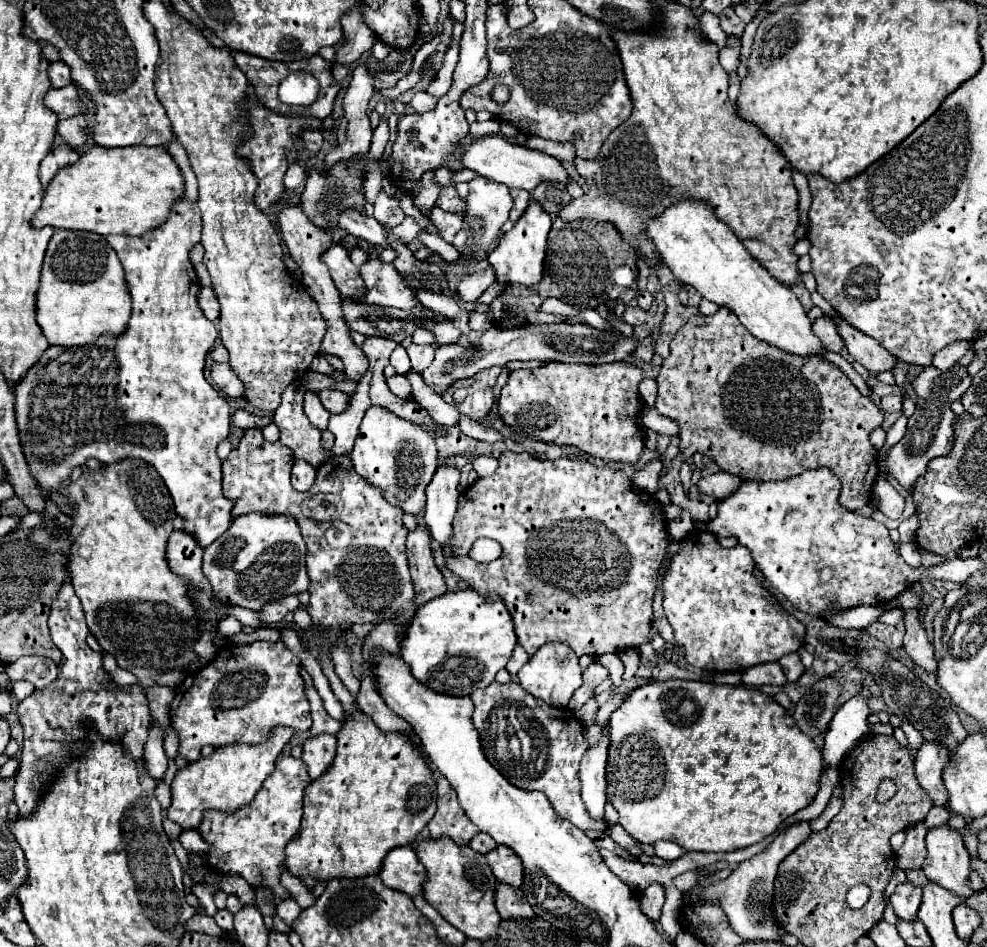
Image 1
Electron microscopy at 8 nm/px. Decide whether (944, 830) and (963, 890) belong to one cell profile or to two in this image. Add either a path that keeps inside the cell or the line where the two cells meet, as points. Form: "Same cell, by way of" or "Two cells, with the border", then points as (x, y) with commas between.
Same cell, by way of (950, 861)

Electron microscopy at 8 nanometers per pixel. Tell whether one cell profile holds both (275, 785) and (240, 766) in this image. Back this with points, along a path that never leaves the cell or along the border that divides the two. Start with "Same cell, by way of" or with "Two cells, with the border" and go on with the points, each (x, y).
Two cells, with the border (250, 803), (254, 796), (257, 796), (258, 790), (262, 788), (266, 778), (274, 771), (274, 766), (279, 756)

